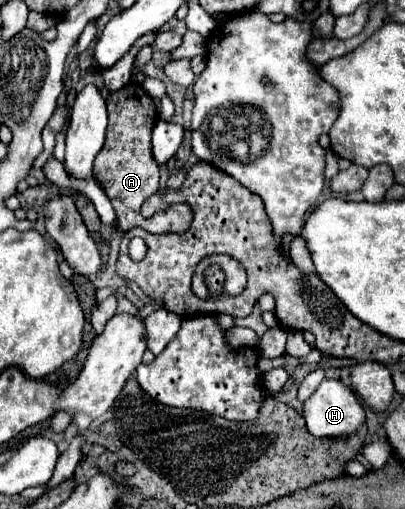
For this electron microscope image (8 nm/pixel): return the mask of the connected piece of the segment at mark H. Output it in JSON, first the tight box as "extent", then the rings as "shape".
{"extent":[303,378,367,438],"shape":[[[333,378],[323,380],[317,386],[317,390],[311,394],[311,398],[303,402],[303,416],[305,416],[309,432],[315,434],[317,438],[351,436],[367,422],[365,408],[359,404],[353,390],[347,384],[343,384],[341,380],[333,380]]]}

